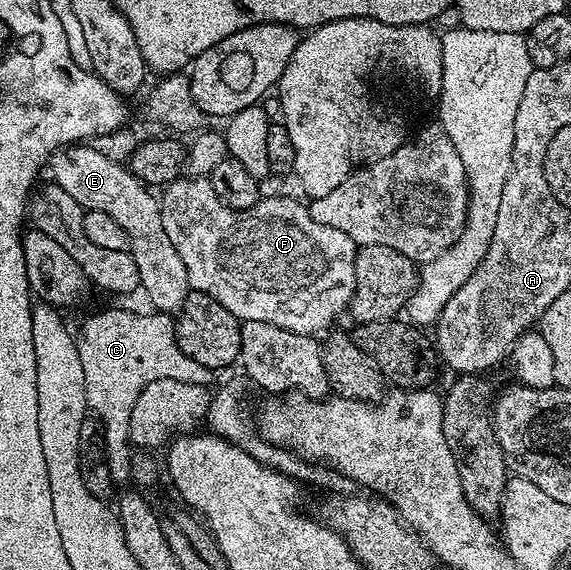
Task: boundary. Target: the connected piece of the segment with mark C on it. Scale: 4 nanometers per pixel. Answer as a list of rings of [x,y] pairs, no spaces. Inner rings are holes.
[[[110,309],[108,311],[102,311],[90,316],[82,325],[80,331],[77,332],[76,344],[78,345],[78,357],[81,358],[82,371],[85,374],[86,384],[86,397],[89,410],[95,415],[95,418],[101,422],[101,427],[104,430],[104,452],[105,463],[107,468],[110,469],[110,477],[113,484],[120,485],[120,483],[128,483],[131,478],[131,465],[132,458],[134,456],[134,448],[131,444],[130,435],[130,416],[134,411],[134,404],[138,401],[138,396],[145,389],[146,385],[150,385],[151,381],[162,380],[163,378],[169,378],[170,380],[186,381],[192,384],[209,384],[210,375],[212,375],[211,368],[198,363],[198,361],[191,360],[186,356],[186,353],[182,352],[182,349],[178,348],[175,324],[169,314],[165,312],[150,311],[150,314],[146,313],[134,313],[132,311],[126,311],[124,309]]]

